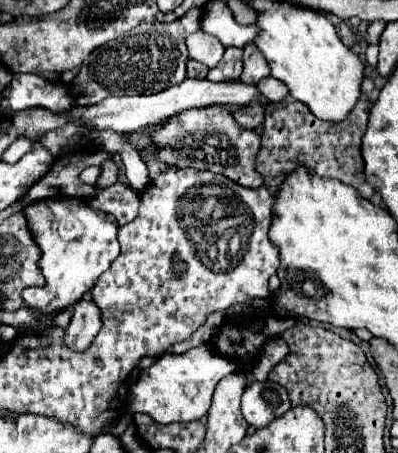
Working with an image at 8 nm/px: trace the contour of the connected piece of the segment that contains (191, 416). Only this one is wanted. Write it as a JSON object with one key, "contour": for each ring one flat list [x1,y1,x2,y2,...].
{"contour":[[198,345,182,355,164,353,152,367,142,371,140,379,130,391,130,411,148,413,156,423,178,423,202,419,212,401,216,383,236,369,234,361,216,353,210,345]]}

